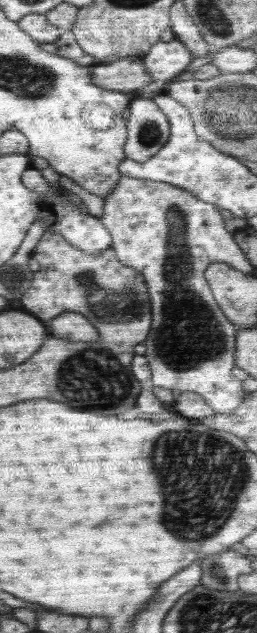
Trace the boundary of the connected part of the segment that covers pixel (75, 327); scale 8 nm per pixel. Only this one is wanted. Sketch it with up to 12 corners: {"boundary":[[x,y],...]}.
{"boundary":[[69,311],[51,319],[49,334],[71,342],[100,339],[83,315]]}

